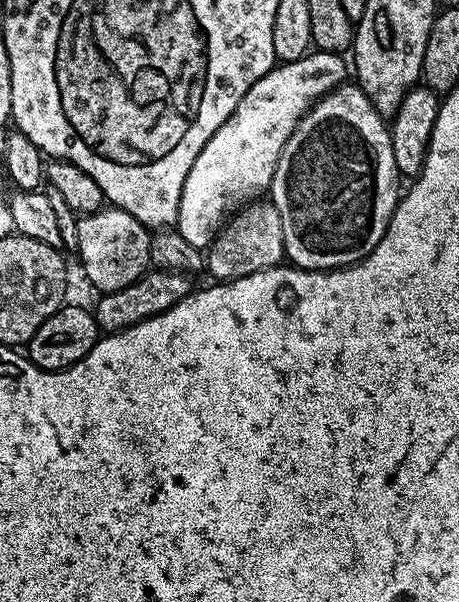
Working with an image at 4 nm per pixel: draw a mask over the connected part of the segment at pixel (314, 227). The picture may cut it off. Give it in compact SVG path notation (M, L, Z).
M348 85L337 86L329 94L318 99L304 113L304 119L296 125L296 131L286 140L286 148L282 148L282 156L278 156L278 164L274 168L274 180L270 187L270 201L278 208L278 216L282 216L282 236L284 237L284 253L287 261L301 270L341 270L344 266L352 266L355 262L368 258L370 252L374 252L378 240L382 240L382 236L388 231L388 225L396 211L398 195L401 193L401 179L397 175L396 165L394 164L394 148L392 147L389 123L386 121L385 115L376 111L374 104L364 95L359 85Z

